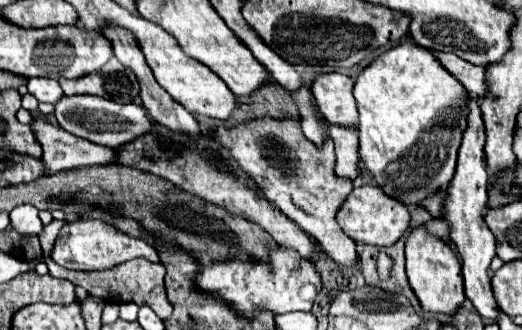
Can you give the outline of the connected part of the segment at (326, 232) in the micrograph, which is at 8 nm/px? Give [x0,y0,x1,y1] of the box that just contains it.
[213,106,357,268]

